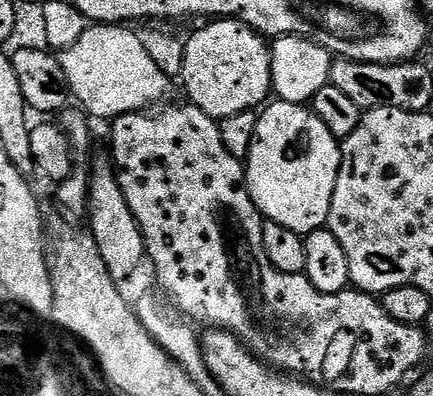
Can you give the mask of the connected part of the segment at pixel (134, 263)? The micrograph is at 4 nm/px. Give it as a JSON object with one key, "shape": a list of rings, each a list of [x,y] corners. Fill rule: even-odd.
{"shape":[[[99,157],[93,163],[93,173],[89,175],[88,210],[89,228],[94,235],[94,241],[105,260],[107,273],[116,283],[124,283],[135,271],[144,264],[146,249],[140,233],[139,224],[125,202],[124,193],[119,185],[114,162],[108,157]]]}

